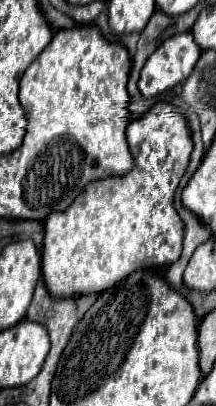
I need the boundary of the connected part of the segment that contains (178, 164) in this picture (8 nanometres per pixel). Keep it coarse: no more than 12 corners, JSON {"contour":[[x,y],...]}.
{"contour":[[156,103],[134,167],[46,219],[52,297],[100,293],[182,253],[192,137]]}

